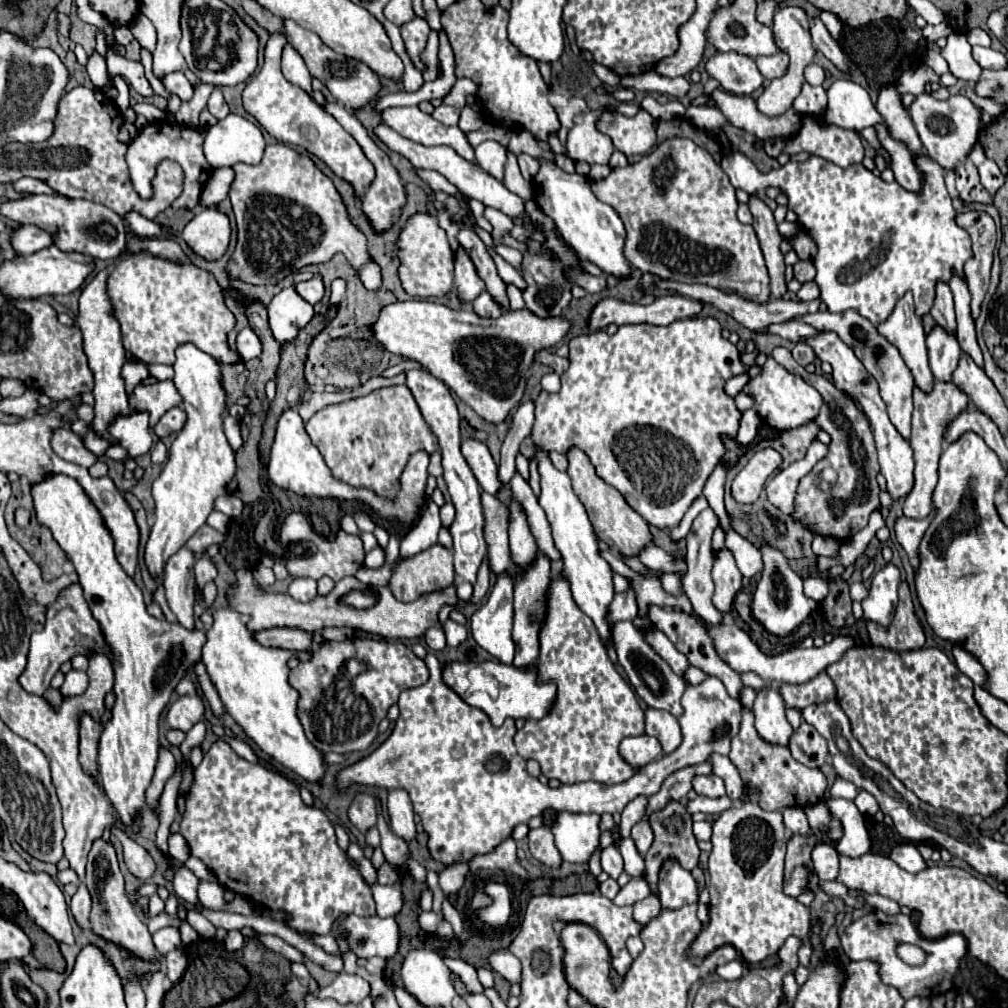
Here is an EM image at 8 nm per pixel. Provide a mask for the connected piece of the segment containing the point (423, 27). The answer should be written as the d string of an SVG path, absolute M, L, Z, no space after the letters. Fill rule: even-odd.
M415 17L411 19L409 23L405 23L401 27L401 35L403 35L403 41L405 41L405 47L407 47L407 53L411 55L415 67L419 71L423 71L423 63L421 63L421 51L425 49L427 45L427 35L429 35L429 23L421 17Z

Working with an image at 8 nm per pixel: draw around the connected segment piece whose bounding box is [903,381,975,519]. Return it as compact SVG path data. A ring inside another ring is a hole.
M935 381L935 387L931 393L923 393L915 387L913 391L913 431L911 431L911 447L915 453L915 487L907 495L903 503L903 513L911 519L925 519L925 515L931 513L931 493L937 485L937 465L939 457L943 453L945 445L945 427L965 409L973 411L975 406L970 403L965 393L959 391L955 383L941 383Z

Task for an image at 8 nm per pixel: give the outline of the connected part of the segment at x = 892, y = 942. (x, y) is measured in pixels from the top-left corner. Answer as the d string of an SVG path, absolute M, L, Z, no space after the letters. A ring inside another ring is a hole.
M881 911L867 913L865 917L853 921L841 935L841 947L851 961L873 961L873 963L877 963L881 981L885 985L895 987L903 999L911 999L917 995L919 997L935 997L935 995L943 995L943 993L951 991L953 977L955 977L957 967L959 967L959 961L967 953L967 943L957 933L947 935L947 937L939 937L939 939L925 939L923 935L919 935L917 927L913 925L913 921L907 915L899 913L895 917L889 917ZM899 943L913 943L913 945L925 949L927 961L919 967L905 965L897 957L897 951L895 951L895 947Z

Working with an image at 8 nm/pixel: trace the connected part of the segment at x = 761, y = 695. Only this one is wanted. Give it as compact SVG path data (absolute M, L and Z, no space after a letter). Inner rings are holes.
M763 687L761 691L757 691L753 711L755 711L755 727L765 741L773 745L789 743L793 729L785 717L785 703L777 689Z

